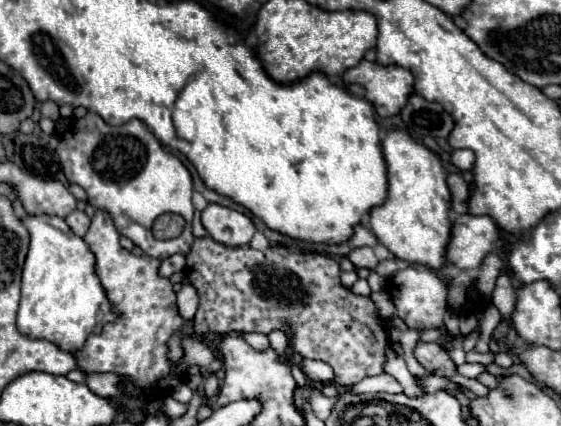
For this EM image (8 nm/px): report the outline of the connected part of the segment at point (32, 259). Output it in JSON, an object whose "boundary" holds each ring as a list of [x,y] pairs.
{"boundary":[[[27,216],[21,222],[31,238],[21,276],[17,328],[29,338],[45,338],[65,352],[75,352],[89,334],[101,332],[103,324],[117,318],[95,276],[95,256],[59,216]]]}

